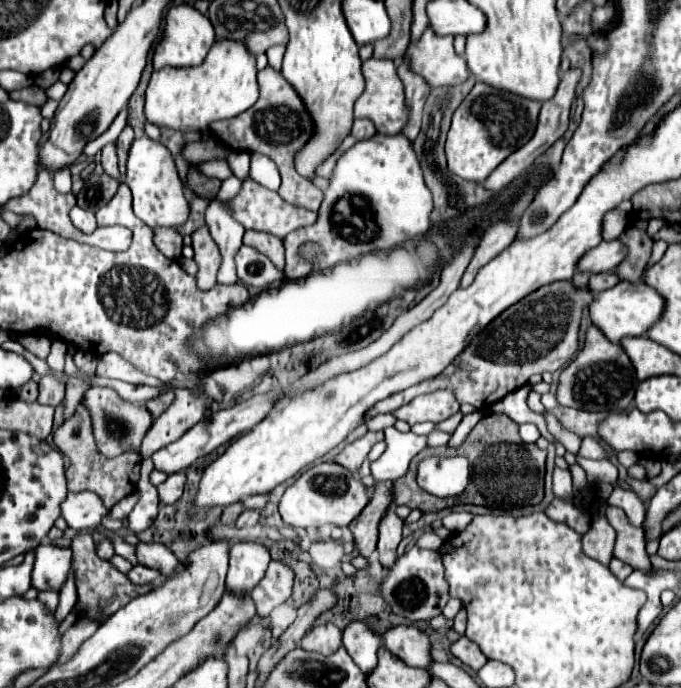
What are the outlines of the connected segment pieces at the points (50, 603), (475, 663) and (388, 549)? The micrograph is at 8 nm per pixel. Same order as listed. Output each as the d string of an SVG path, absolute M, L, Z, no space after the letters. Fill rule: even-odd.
M45 591L45 593L39 593L37 599L45 605L45 611L47 611L47 613L55 613L55 607L57 607L57 601L59 601L59 595L57 595L57 593Z
M461 637L457 643L451 645L451 653L455 657L459 657L465 665L473 667L475 671L481 669L485 663L487 663L487 657L481 653L481 649L467 637Z
M389 509L389 513L385 513L385 517L381 519L379 543L377 543L379 561L385 569L391 569L391 565L397 561L397 545L401 541L401 527L403 527L403 521L393 513L393 509Z

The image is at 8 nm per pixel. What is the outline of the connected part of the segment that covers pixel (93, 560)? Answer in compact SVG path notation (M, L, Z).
M79 533L75 535L73 543L71 543L71 551L73 551L73 575L75 575L75 587L77 587L77 617L87 617L93 621L103 623L107 617L111 617L115 611L119 611L121 607L125 607L131 599L135 599L137 595L145 593L149 589L149 585L133 585L123 573L119 573L117 569L113 569L107 561L99 559L95 553L95 543L93 537L89 533Z

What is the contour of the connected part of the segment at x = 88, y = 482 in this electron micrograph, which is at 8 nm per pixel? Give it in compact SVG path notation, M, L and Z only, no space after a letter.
M83 403L77 405L77 411L53 433L55 447L69 457L71 465L67 467L67 485L69 491L93 491L101 497L107 509L111 509L115 503L119 503L123 497L133 493L137 489L139 481L139 467L141 467L141 455L137 453L125 453L113 459L105 459L95 445L93 429L91 429L91 415L85 409Z

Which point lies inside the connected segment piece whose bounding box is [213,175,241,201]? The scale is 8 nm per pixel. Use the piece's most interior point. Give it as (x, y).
(230, 187)

